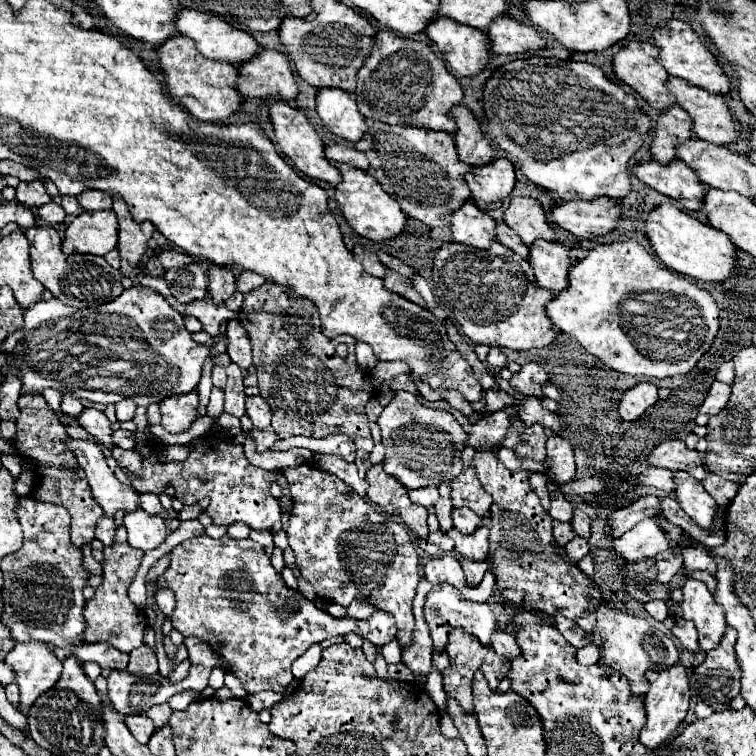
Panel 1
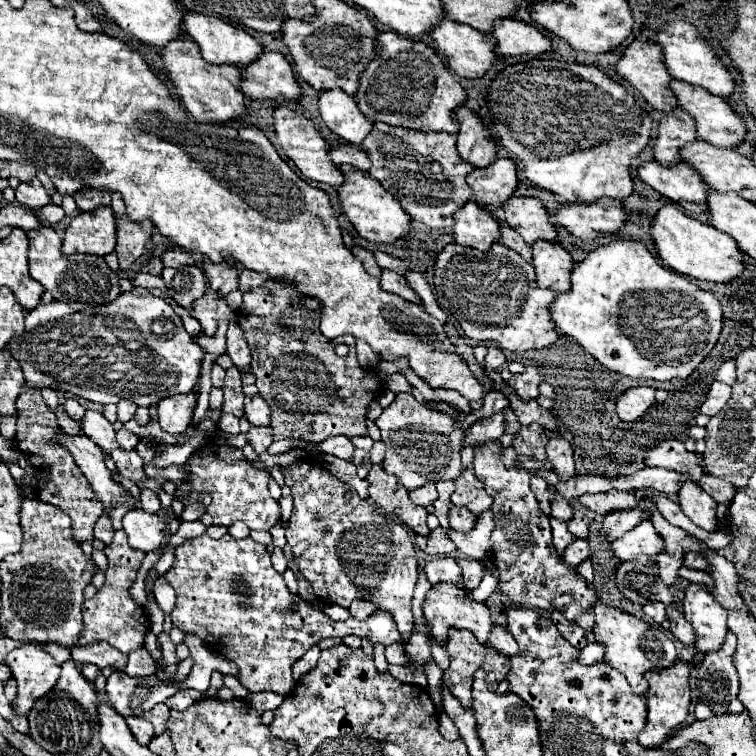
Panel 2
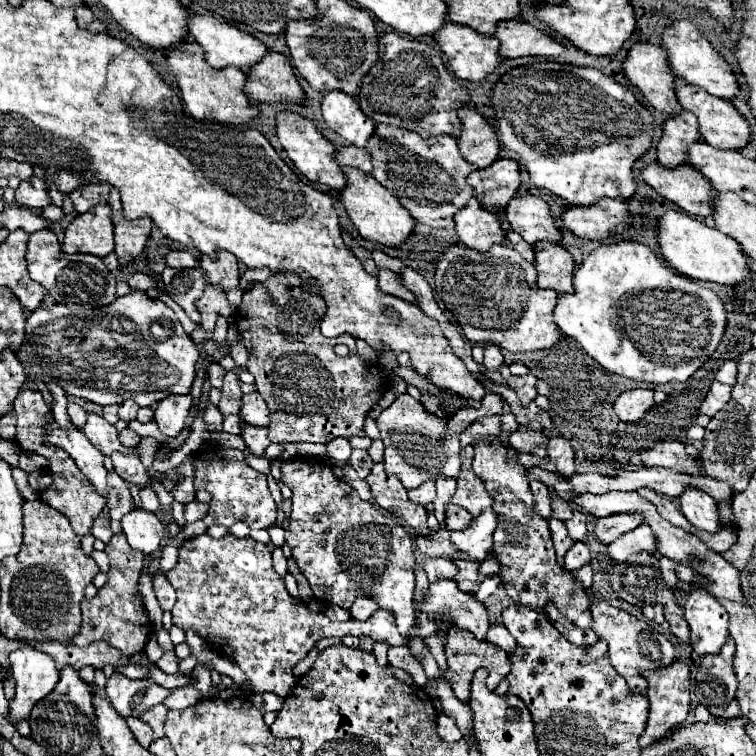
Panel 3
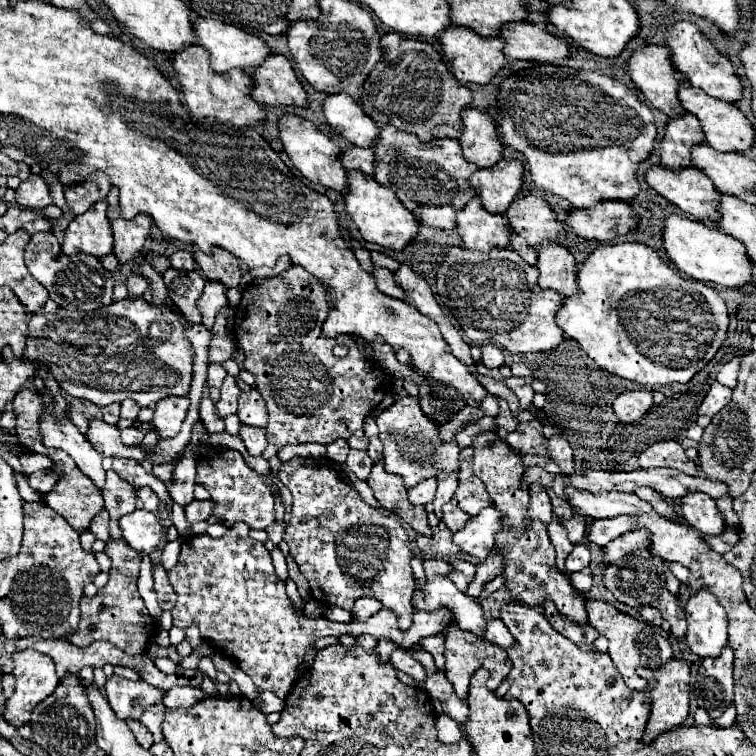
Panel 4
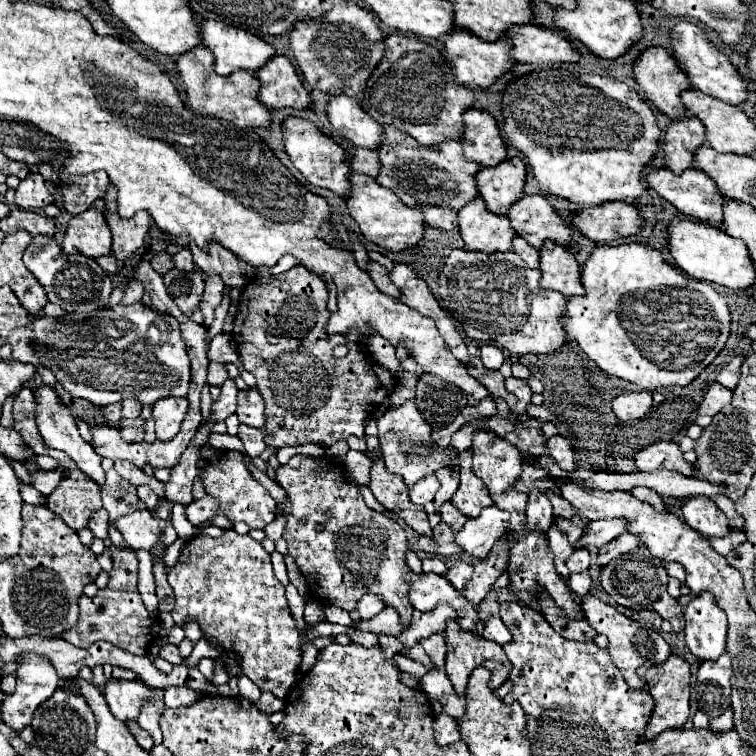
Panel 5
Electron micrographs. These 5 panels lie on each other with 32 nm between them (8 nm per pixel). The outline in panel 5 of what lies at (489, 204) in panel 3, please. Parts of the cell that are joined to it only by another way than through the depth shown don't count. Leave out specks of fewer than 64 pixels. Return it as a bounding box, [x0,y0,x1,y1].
[476,158,526,214]

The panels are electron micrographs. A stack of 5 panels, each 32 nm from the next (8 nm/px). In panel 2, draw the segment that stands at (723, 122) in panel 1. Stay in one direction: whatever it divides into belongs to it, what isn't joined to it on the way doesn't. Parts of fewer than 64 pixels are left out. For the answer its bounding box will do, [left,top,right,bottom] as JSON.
[672,80,746,148]

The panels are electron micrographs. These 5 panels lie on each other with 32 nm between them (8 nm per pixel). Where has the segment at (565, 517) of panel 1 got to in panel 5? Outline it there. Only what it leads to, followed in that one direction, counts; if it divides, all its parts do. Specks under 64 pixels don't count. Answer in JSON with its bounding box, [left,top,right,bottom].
[546,492,574,518]

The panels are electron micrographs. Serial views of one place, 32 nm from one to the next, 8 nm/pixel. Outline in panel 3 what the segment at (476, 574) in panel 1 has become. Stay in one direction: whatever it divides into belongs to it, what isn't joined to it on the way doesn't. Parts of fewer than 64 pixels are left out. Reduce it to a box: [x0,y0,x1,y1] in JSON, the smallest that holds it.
[454,560,480,592]

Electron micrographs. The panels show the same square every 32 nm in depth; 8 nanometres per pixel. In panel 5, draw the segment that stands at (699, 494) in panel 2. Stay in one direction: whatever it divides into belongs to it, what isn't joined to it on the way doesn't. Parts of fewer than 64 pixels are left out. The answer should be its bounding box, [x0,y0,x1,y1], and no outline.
[682,496,732,538]

